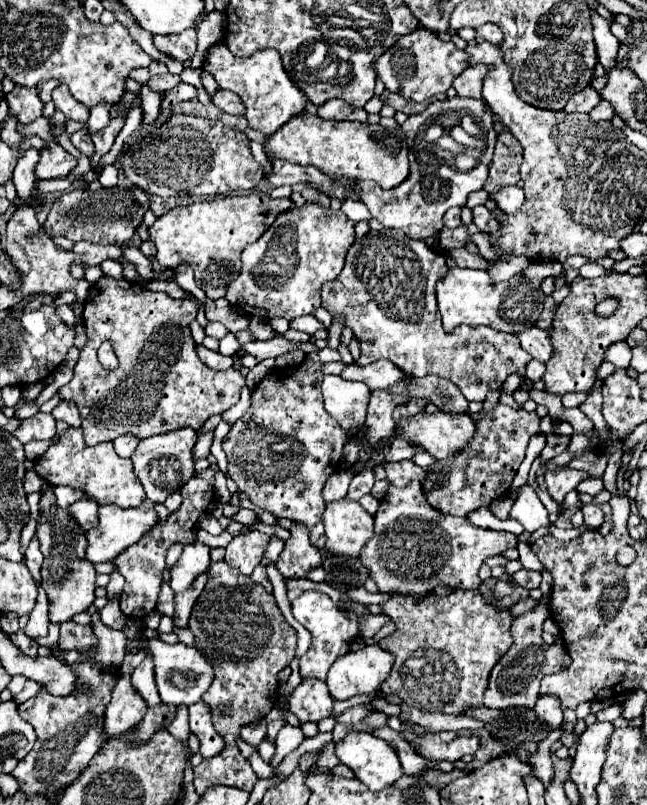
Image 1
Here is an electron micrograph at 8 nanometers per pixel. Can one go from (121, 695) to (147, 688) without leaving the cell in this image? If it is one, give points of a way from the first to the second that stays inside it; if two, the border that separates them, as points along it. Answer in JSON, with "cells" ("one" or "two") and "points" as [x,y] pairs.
{"cells":"two","points":[[139,649],[144,651],[144,660],[134,670],[131,679],[134,688],[137,688],[138,694],[144,697],[148,706]]}

